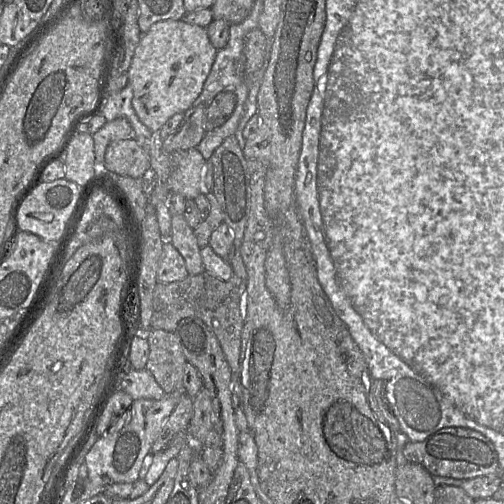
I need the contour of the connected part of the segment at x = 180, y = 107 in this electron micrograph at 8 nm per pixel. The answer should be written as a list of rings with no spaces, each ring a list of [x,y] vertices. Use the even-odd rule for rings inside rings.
[[[182,20],[155,23],[142,35],[128,71],[128,82],[133,90],[132,106],[139,120],[153,133],[175,114],[184,114],[200,96],[204,83],[215,61],[216,50],[205,28]]]

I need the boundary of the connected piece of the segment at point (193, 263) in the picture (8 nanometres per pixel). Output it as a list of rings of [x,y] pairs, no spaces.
[[[183,214],[171,217],[171,234],[167,241],[171,242],[184,258],[189,275],[198,275],[205,271],[200,253],[201,247],[194,229],[189,226]]]

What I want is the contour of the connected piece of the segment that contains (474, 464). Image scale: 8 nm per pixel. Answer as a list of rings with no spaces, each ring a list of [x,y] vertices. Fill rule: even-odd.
[[[463,427],[442,428],[420,442],[407,441],[403,447],[405,461],[423,466],[432,476],[471,479],[502,475],[493,443],[478,431]]]

